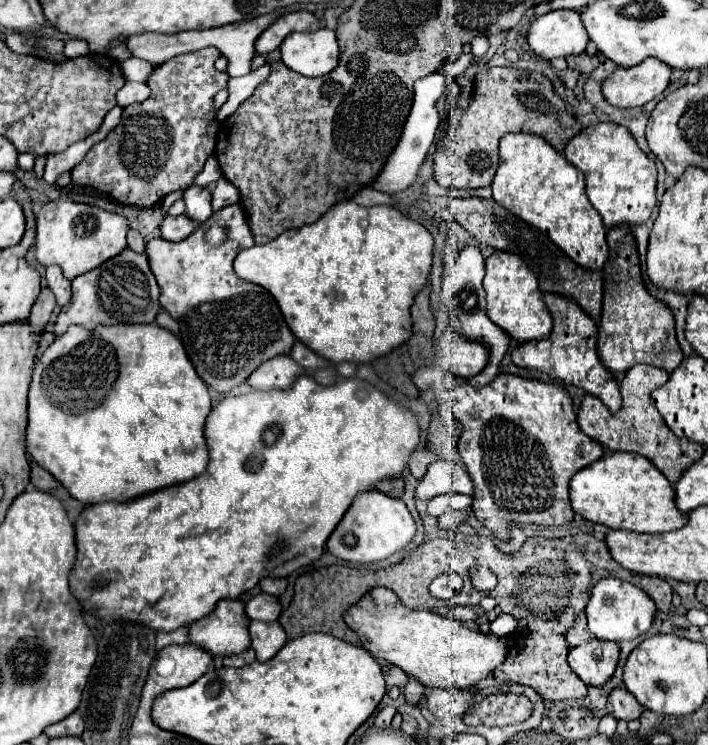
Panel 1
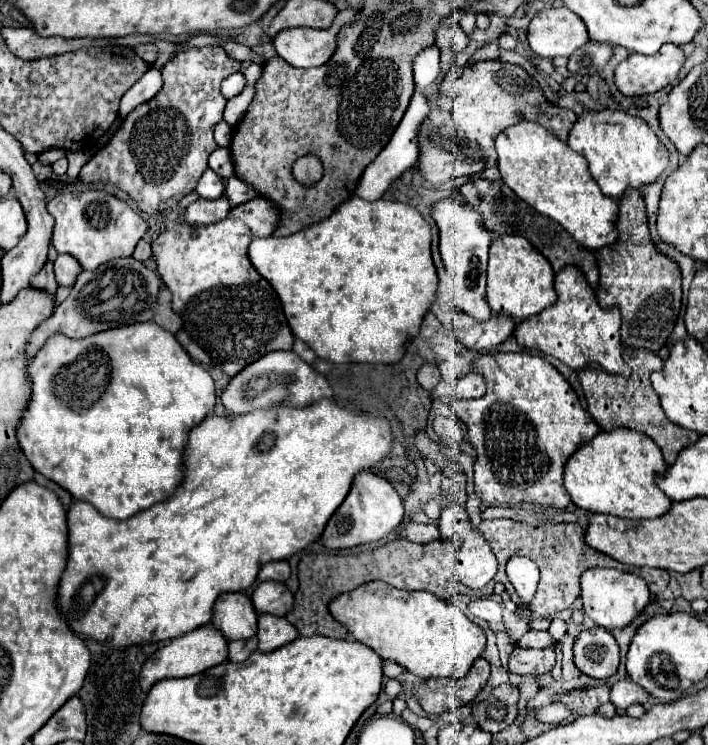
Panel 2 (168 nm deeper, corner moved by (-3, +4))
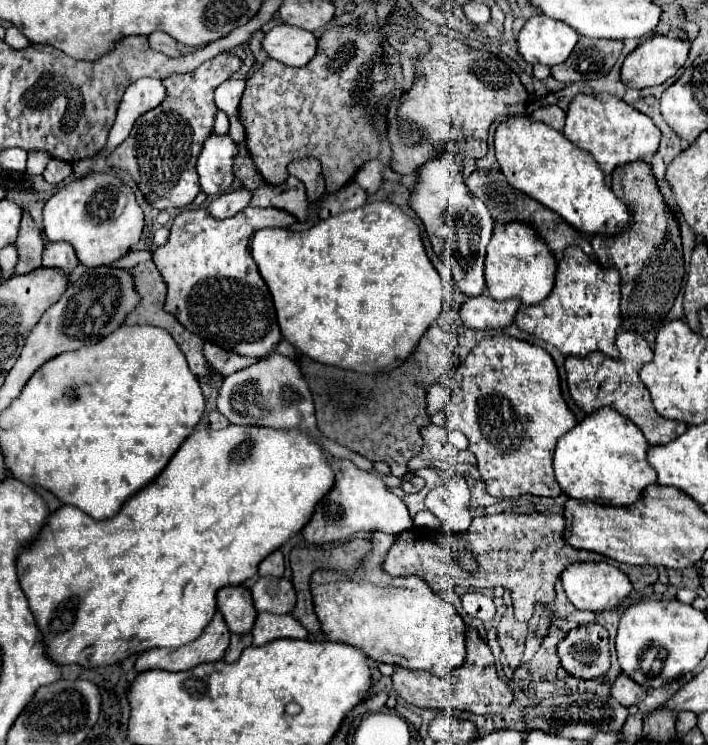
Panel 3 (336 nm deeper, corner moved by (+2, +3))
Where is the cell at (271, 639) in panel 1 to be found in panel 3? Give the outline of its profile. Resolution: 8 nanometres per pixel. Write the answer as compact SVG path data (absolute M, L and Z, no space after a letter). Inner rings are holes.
M260 612L256 618L256 624L252 628L252 636L254 636L254 644L262 646L268 644L272 640L278 638L306 638L308 632L306 628L302 628L302 624L298 624L298 620L294 620L292 614L270 614L270 612Z

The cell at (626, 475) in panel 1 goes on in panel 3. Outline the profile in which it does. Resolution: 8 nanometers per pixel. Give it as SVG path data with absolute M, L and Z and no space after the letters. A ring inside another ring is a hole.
M600 408L580 420L568 434L556 442L554 470L560 488L578 500L590 500L612 506L634 504L648 484L656 482L656 472L646 460L648 444L640 428L614 412Z

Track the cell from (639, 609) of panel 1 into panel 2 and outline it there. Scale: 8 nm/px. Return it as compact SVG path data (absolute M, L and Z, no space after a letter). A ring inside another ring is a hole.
M593 567L581 575L581 599L585 615L589 615L599 627L611 631L627 627L649 605L651 593L647 589L647 583L633 573Z

